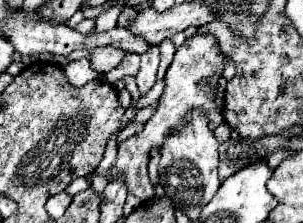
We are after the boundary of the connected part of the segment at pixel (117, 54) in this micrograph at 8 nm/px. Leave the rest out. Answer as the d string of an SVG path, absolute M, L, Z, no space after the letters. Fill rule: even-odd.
M103 46L103 48L95 48L95 50L91 52L89 60L91 60L91 64L93 64L93 68L95 68L97 72L105 74L105 72L117 68L127 54L129 54L129 52L125 52L125 50L121 50L121 48Z

